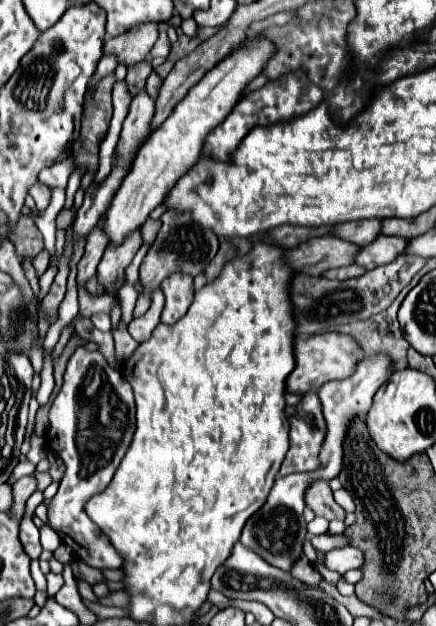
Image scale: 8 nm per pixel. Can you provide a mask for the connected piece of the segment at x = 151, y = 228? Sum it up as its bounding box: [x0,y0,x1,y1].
[142,218,160,242]

